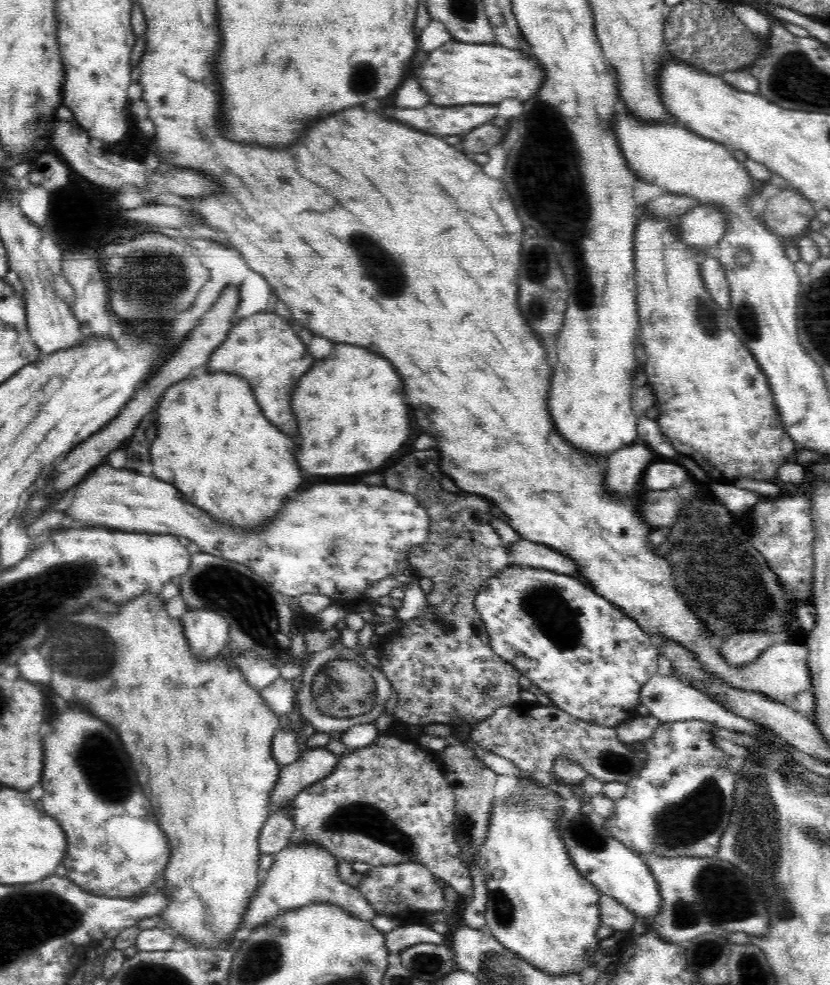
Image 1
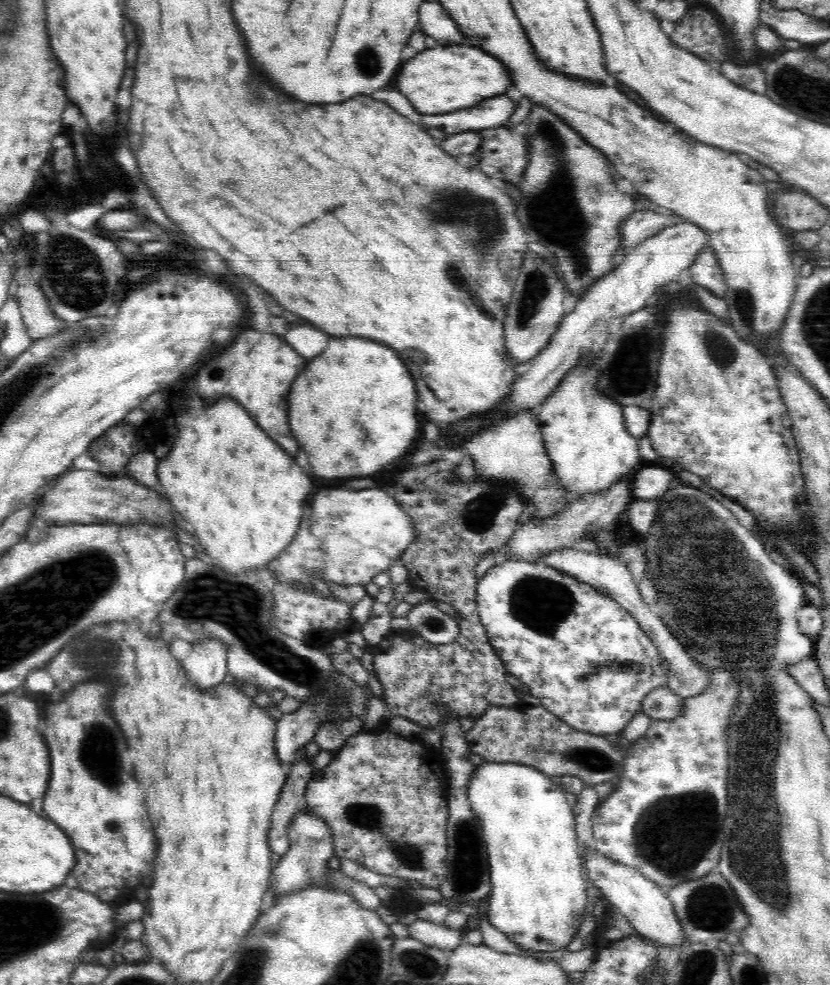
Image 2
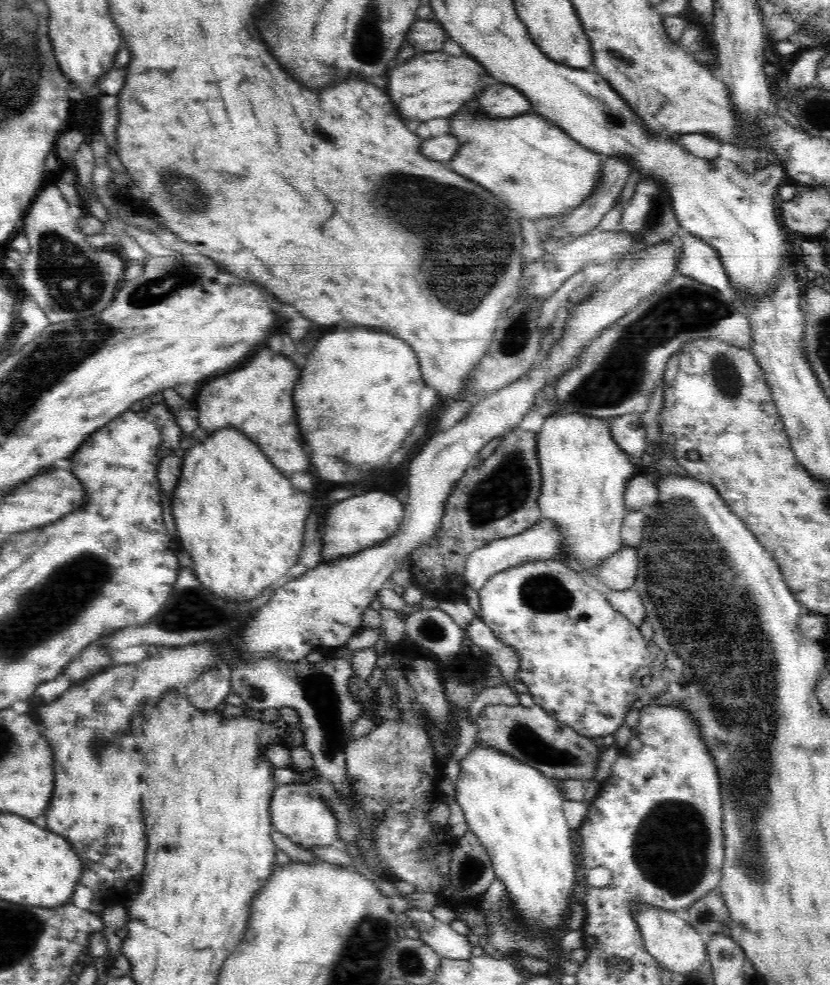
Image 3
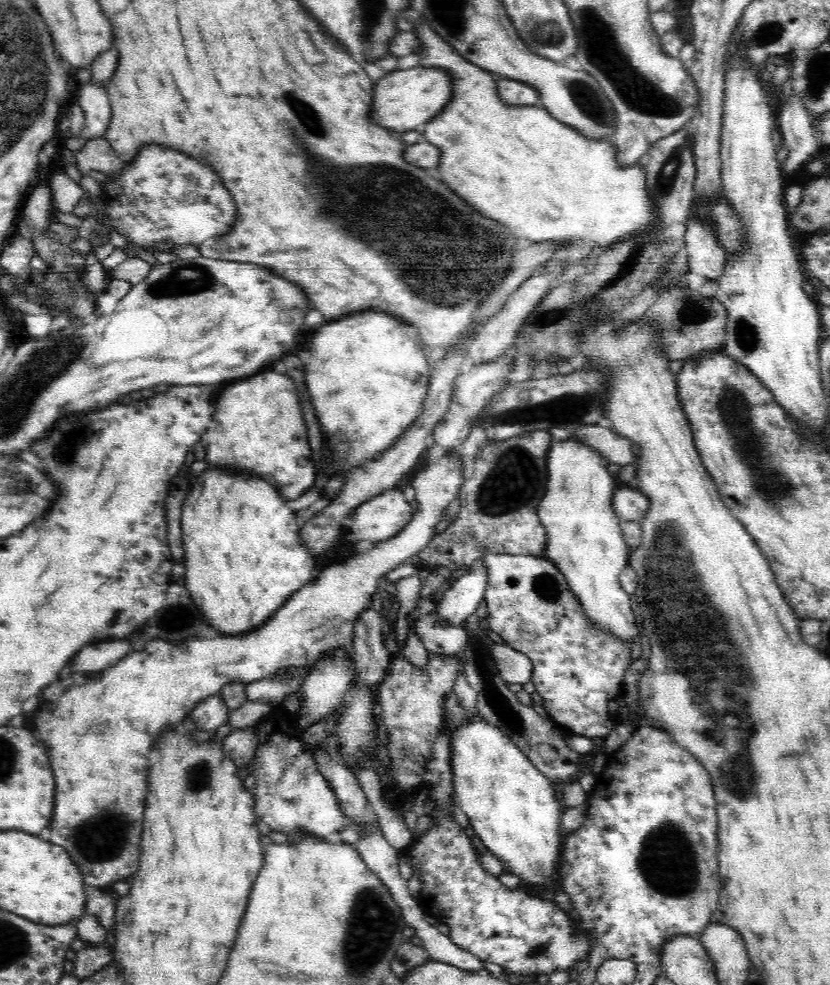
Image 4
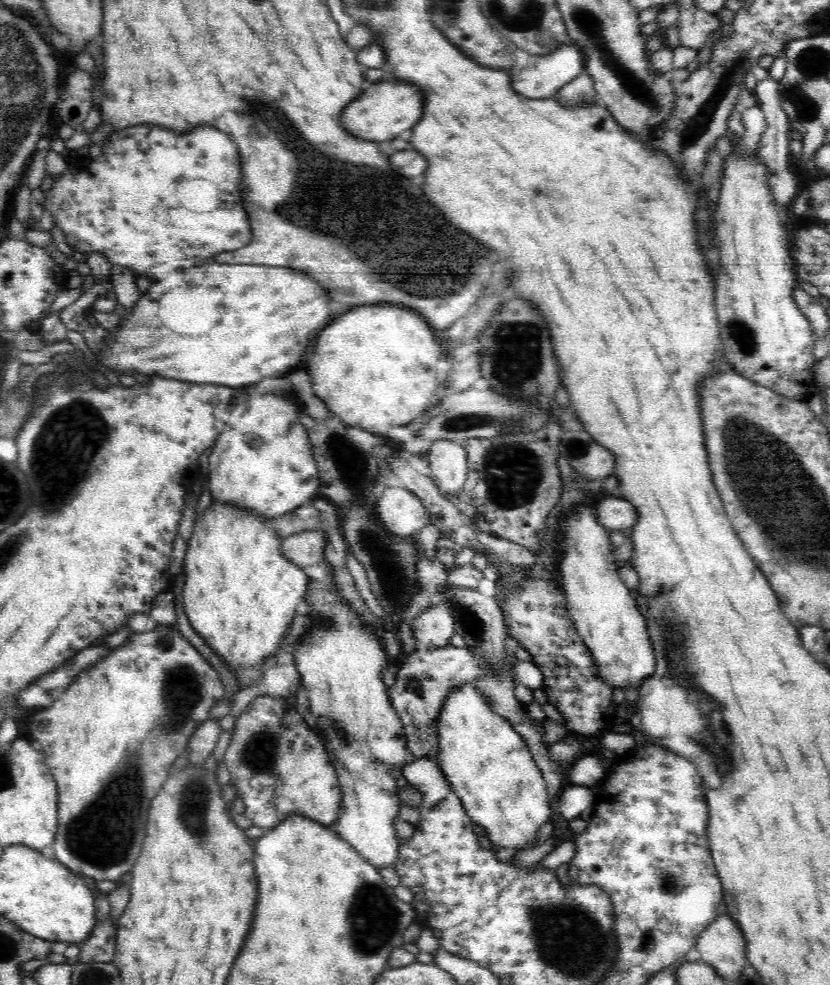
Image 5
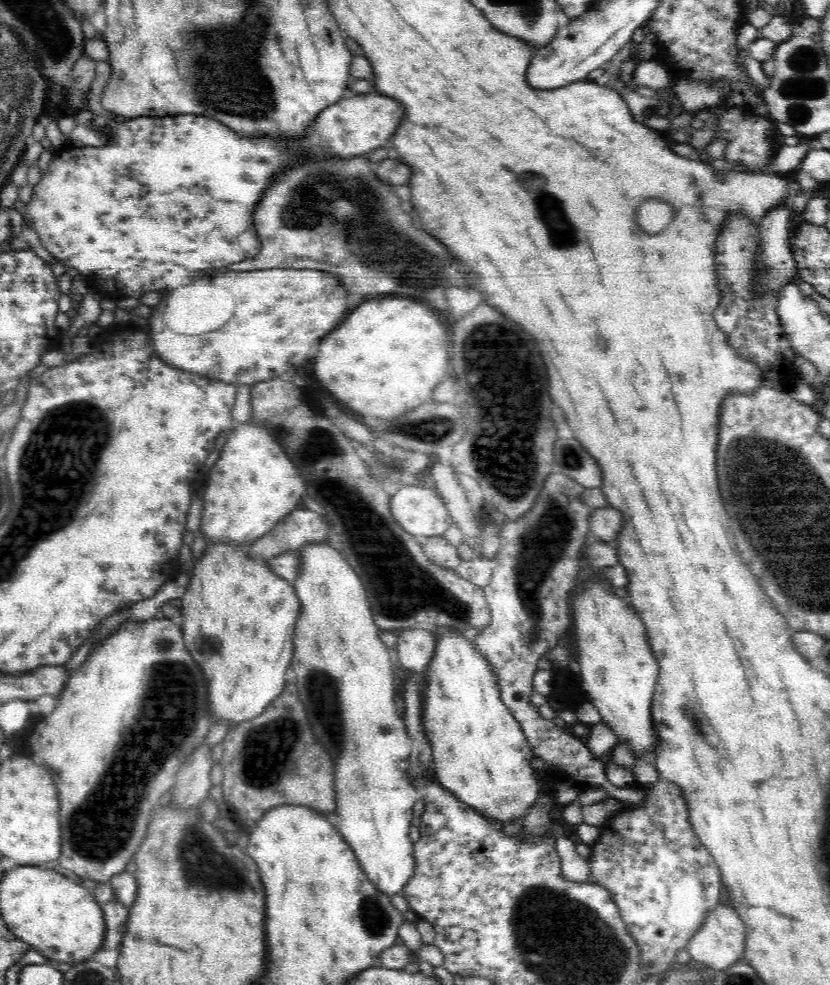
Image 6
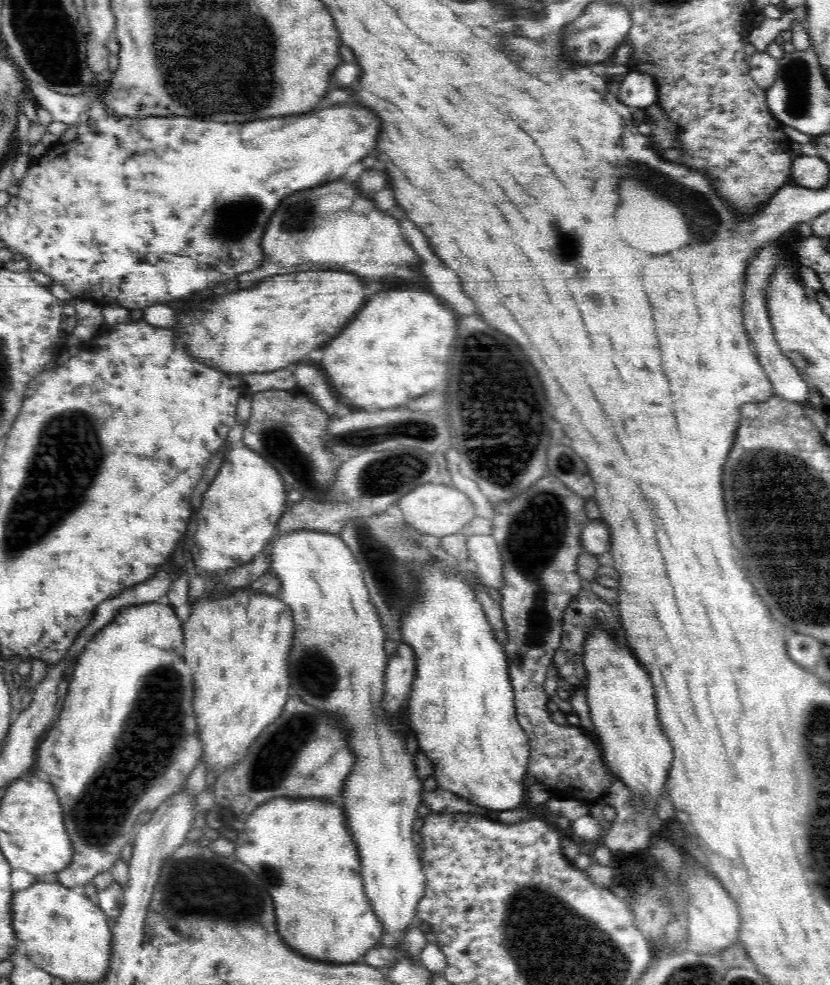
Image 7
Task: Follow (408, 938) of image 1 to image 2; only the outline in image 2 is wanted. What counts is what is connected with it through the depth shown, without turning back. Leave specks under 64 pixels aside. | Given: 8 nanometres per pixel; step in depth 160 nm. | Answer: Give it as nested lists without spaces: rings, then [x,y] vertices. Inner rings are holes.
[[[418,919],[410,922],[408,931],[410,938],[438,949],[450,949],[452,951],[462,944],[458,930],[450,929],[444,924],[439,925]]]

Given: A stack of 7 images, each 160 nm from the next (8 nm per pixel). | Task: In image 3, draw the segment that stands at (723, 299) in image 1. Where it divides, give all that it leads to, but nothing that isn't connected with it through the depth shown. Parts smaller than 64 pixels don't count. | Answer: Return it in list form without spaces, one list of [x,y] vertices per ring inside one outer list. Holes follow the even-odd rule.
[[[690,233],[682,234],[681,239],[684,245],[679,264],[681,274],[716,290],[730,293],[730,279],[718,252]]]

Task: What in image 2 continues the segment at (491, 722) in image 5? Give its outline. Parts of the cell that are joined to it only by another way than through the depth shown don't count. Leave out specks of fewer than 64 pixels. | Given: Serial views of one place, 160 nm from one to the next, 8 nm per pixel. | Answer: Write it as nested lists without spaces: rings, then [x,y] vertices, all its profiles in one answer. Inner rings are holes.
[[[486,761],[475,768],[467,793],[470,809],[477,815],[487,846],[492,885],[488,902],[490,924],[526,951],[549,953],[566,948],[585,919],[590,881],[577,846],[573,808],[568,805],[563,788],[556,779],[534,767]]]

